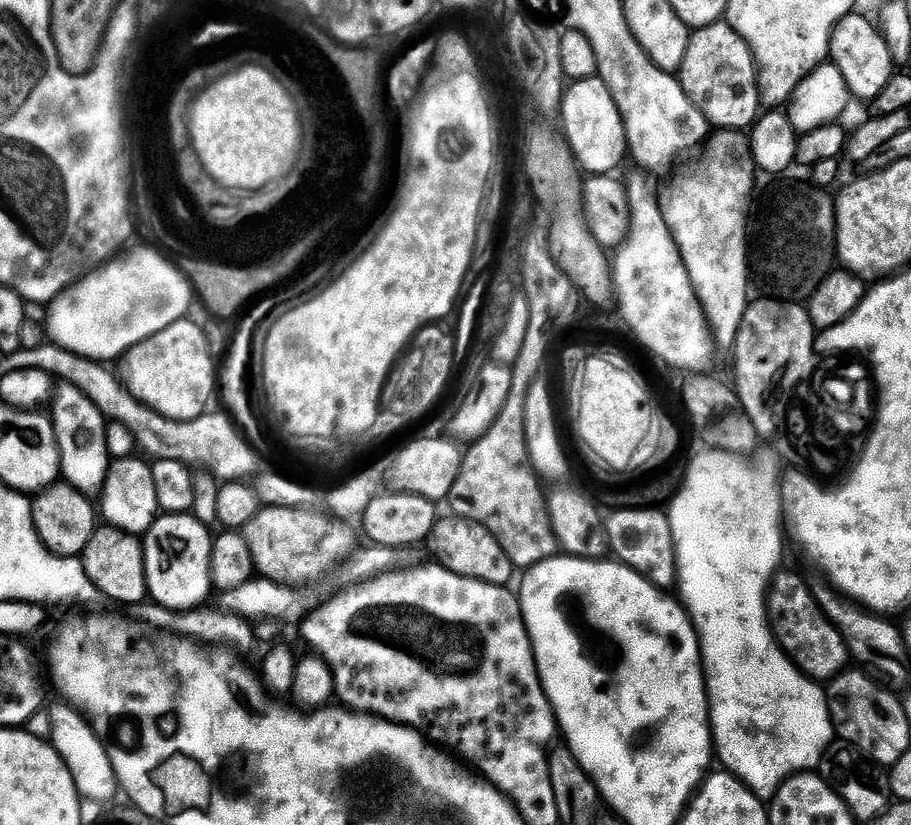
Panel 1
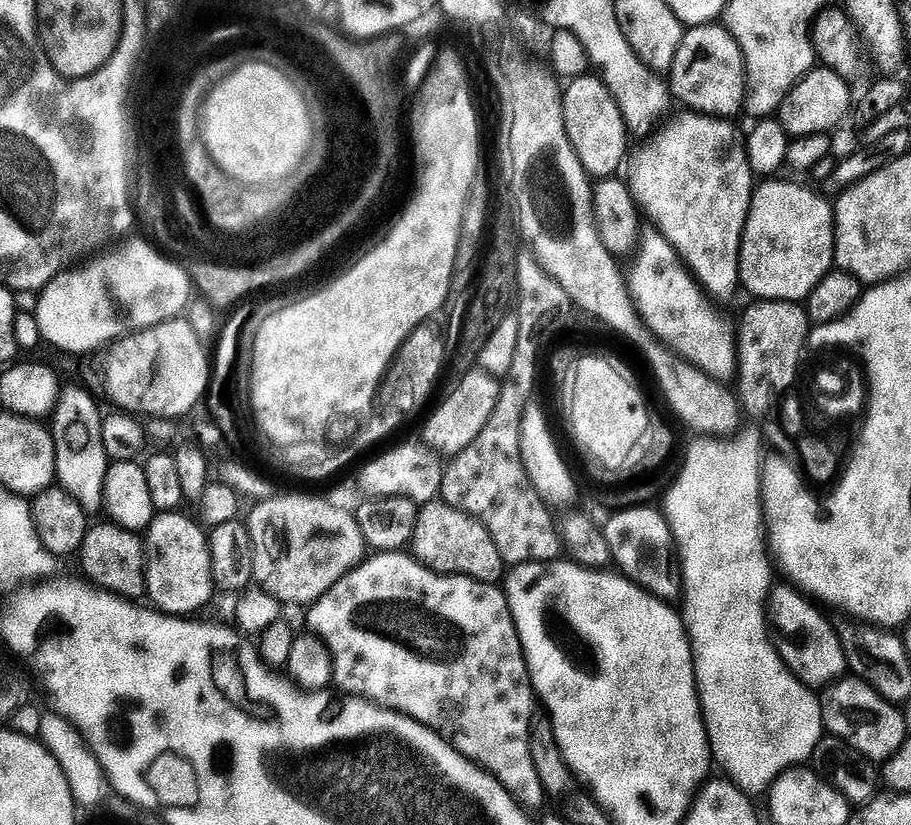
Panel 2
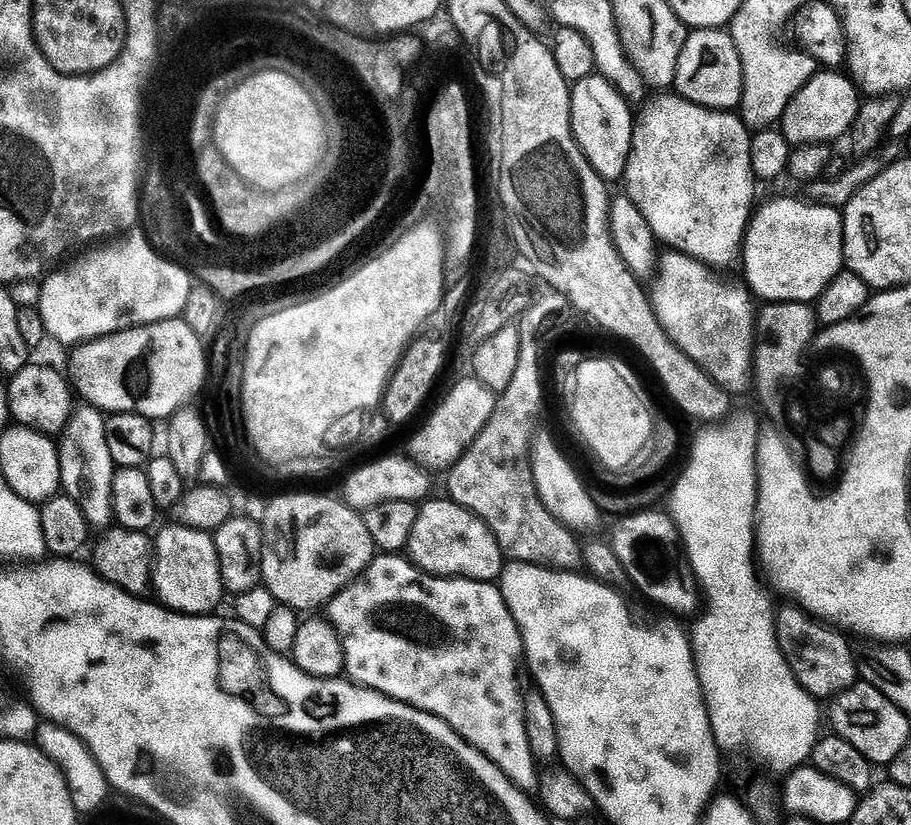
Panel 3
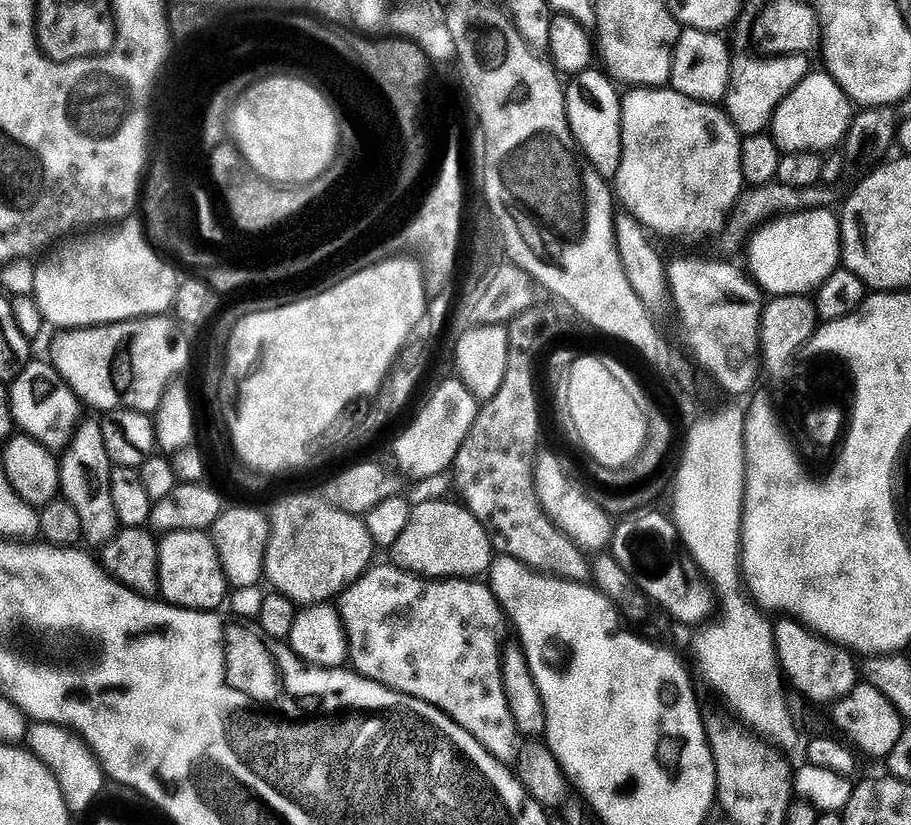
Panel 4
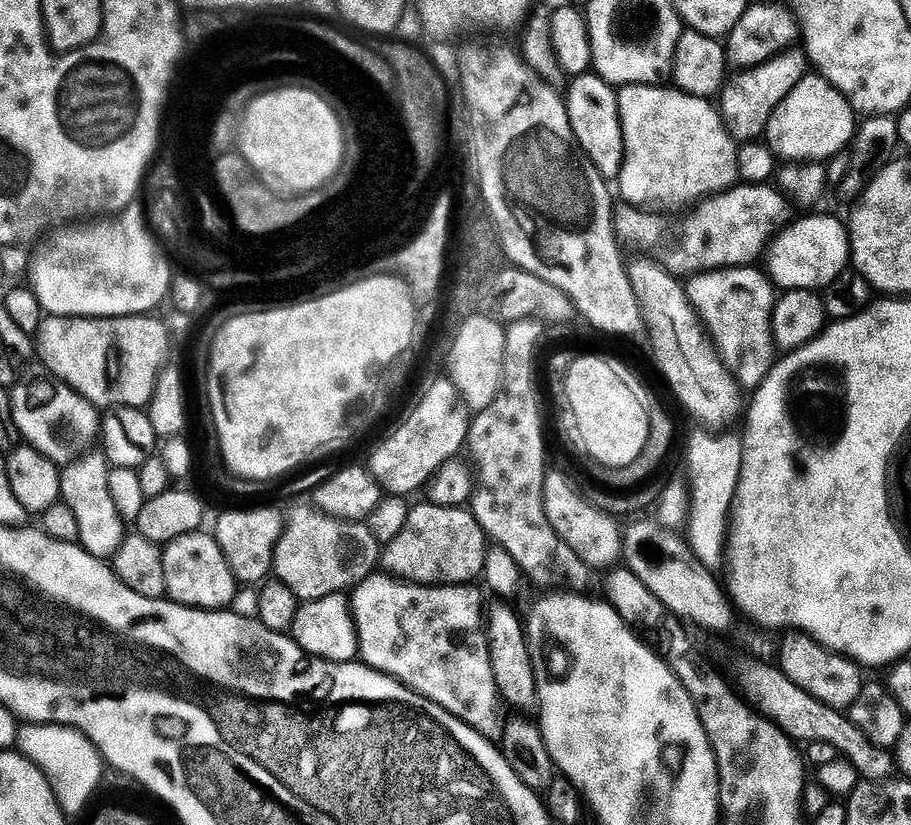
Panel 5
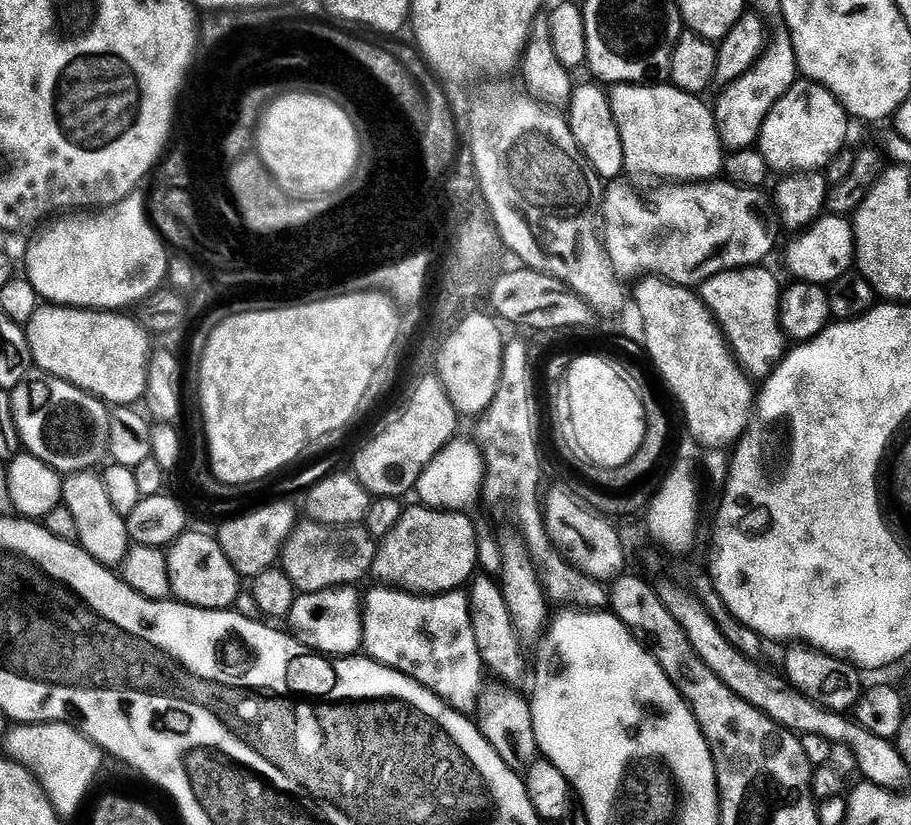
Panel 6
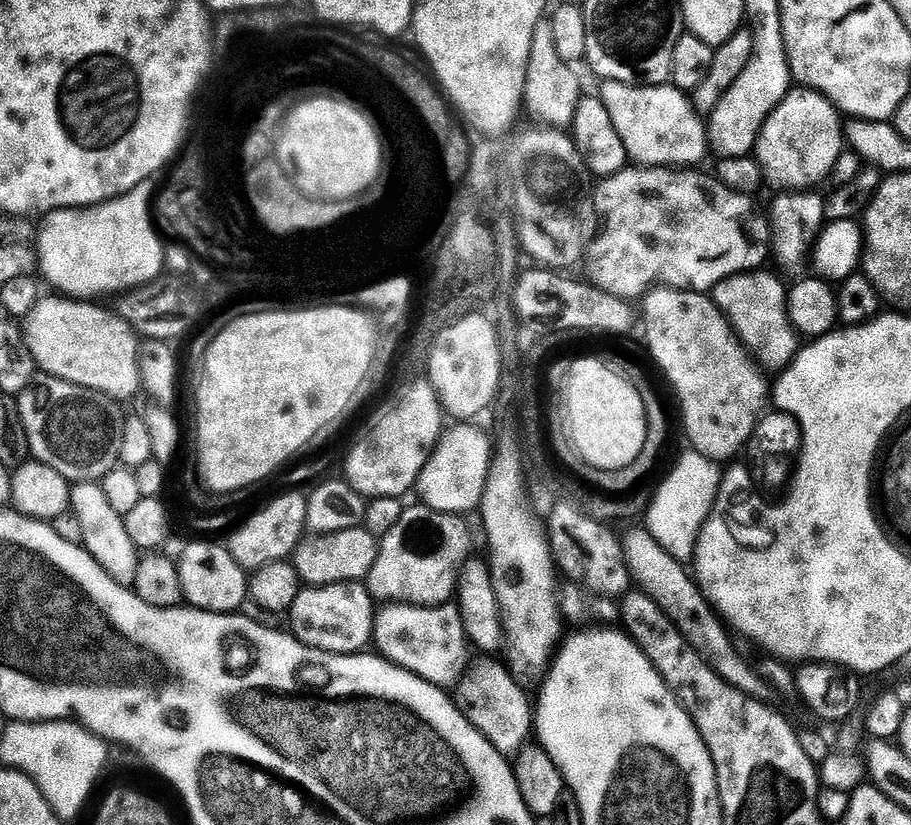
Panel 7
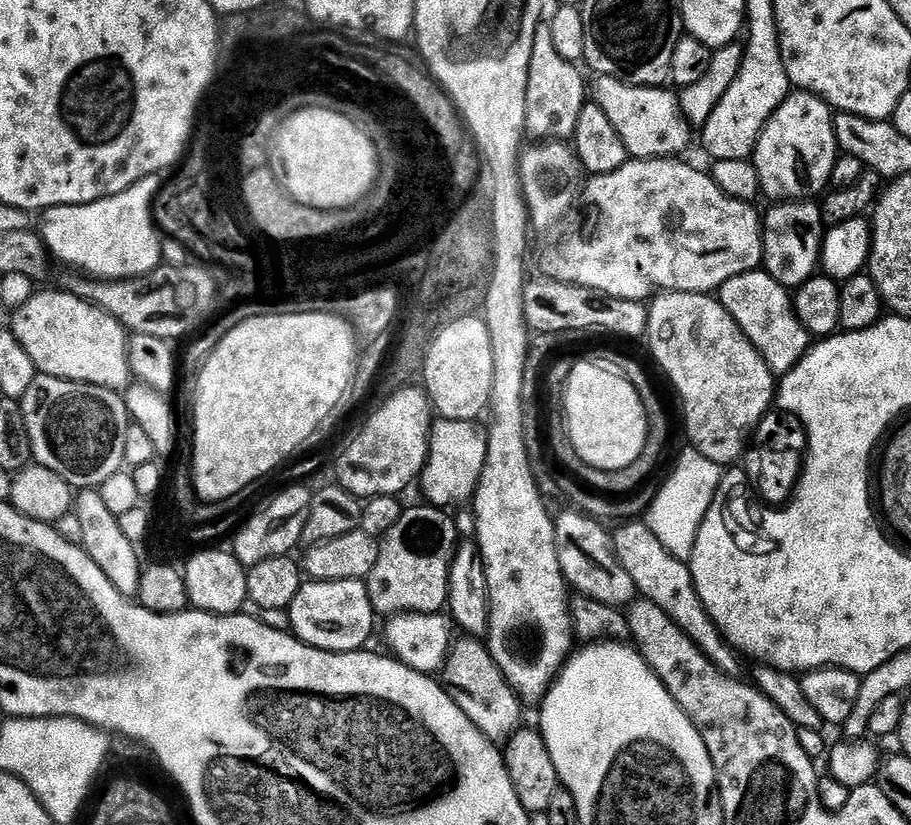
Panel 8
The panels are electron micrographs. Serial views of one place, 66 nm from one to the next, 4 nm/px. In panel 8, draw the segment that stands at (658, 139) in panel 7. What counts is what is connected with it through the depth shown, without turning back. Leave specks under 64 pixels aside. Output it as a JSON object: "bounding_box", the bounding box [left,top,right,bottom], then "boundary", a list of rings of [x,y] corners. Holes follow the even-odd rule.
{"bounding_box":[590,76,693,160],"boundary":[[[613,76],[595,77],[596,85],[590,92],[594,102],[604,111],[606,118],[614,125],[614,130],[622,138],[629,157],[638,160],[658,159],[660,157],[679,157],[692,140],[693,129],[680,110],[680,101],[675,95],[664,92],[663,87],[635,88],[633,84],[622,82]]]}

